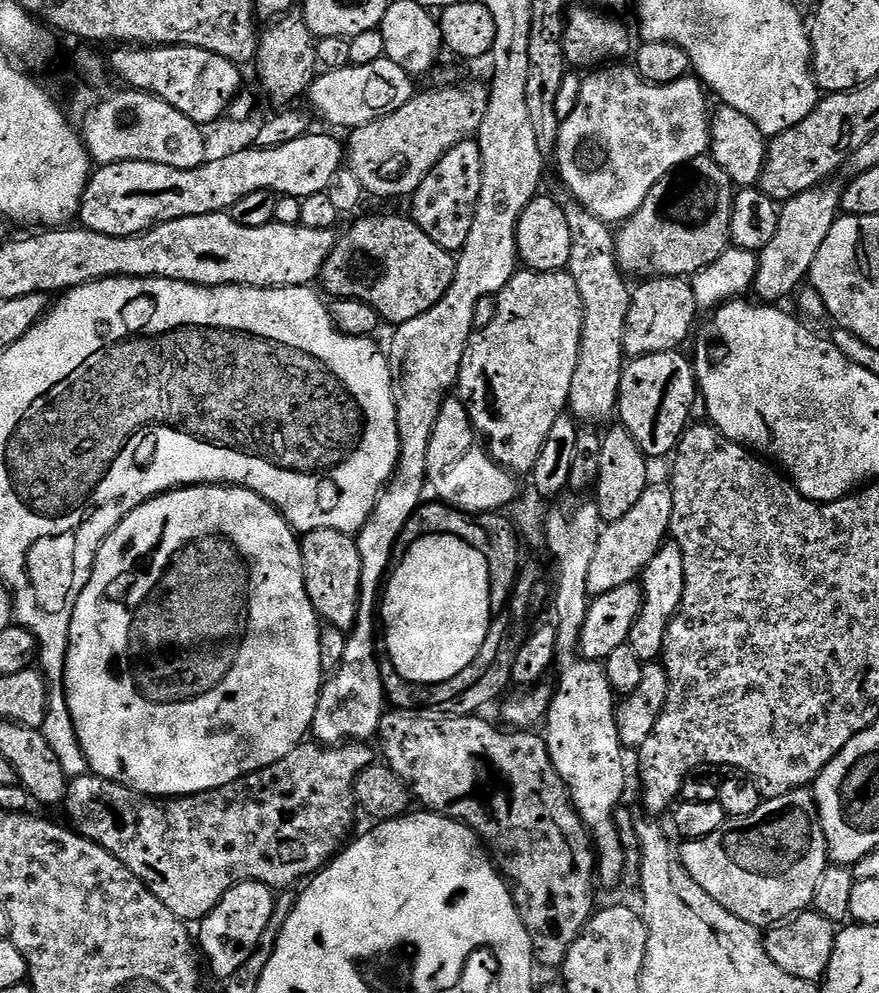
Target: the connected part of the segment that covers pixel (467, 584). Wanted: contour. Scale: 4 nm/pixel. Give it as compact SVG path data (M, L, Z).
M427 536L402 558L399 566L391 569L382 592L382 644L388 647L387 659L394 662L398 674L410 684L441 684L454 674L462 674L466 666L478 658L486 634L493 631L494 609L490 602L490 574L486 558L474 550L462 538L453 536Z

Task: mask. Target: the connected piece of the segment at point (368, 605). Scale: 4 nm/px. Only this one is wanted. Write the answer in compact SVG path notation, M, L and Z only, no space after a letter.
M361 600L360 609L356 615L356 624L351 632L347 633L340 653L340 665L336 672L331 673L321 683L318 706L314 710L310 736L316 742L372 742L377 739L380 723L386 711L386 697L384 683L380 673L381 657L376 656L378 648L378 620L372 617L372 611L378 608L377 601Z

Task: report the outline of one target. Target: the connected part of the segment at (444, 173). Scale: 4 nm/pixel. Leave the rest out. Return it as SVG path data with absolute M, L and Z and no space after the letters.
M475 139L463 140L458 146L451 148L422 178L418 190L412 193L411 219L442 250L453 254L459 253L466 246L466 238L470 238L470 226L474 226L474 214L481 207L480 195L486 185L486 156L476 145Z

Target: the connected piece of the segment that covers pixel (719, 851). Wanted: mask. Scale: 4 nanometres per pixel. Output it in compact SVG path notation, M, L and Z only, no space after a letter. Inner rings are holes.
M795 788L794 790L790 790L790 794L782 794L778 798L761 799L758 810L754 810L754 814L728 818L720 829L708 837L703 837L701 840L685 839L681 844L681 848L678 848L678 859L680 865L690 874L690 878L694 882L698 882L698 886L702 886L702 890L706 890L706 894L710 894L710 898L714 898L714 902L718 902L718 906L730 910L730 914L742 918L742 922L750 922L761 930L767 930L775 925L784 923L786 920L792 919L794 916L800 915L802 912L809 911L812 907L814 890L818 887L818 878L822 878L822 870L830 867L828 843L824 837L824 831L820 829L816 810L816 797L808 788Z

